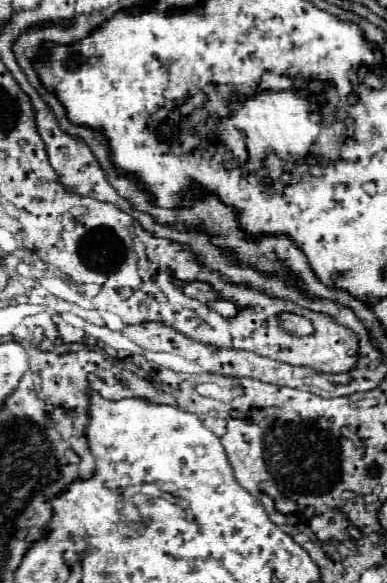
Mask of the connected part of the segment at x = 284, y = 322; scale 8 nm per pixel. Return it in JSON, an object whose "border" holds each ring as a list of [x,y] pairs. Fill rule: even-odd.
{"border":[[[282,313],[280,315],[280,325],[296,337],[306,337],[306,335],[314,333],[314,325],[306,317],[296,315],[296,313]]]}

